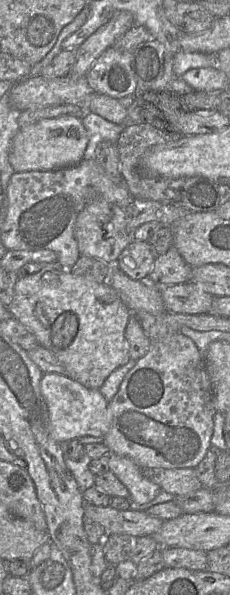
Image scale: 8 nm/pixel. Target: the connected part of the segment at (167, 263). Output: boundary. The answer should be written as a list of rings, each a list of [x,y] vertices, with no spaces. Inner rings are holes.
[[[172,246],[166,253],[156,256],[146,281],[156,286],[168,286],[188,282],[191,276],[192,268]]]

